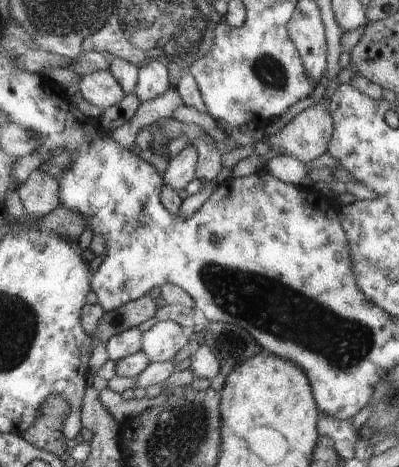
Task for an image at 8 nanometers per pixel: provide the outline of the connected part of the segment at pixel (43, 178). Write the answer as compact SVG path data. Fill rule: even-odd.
M40 168L34 170L17 189L25 213L35 219L46 216L60 206L60 184Z

